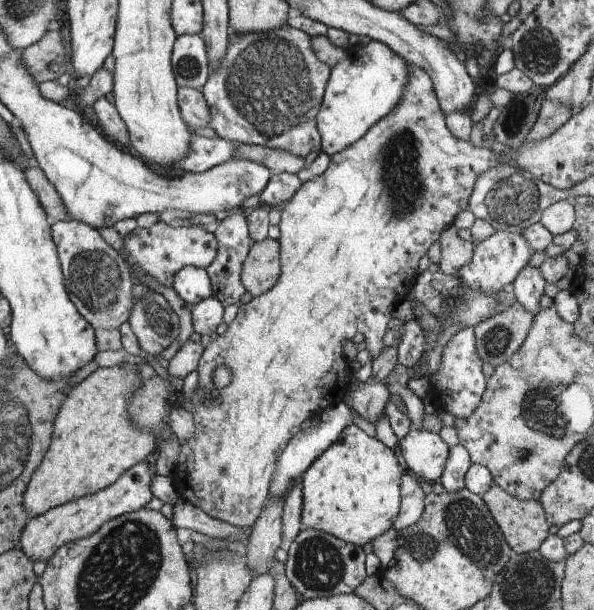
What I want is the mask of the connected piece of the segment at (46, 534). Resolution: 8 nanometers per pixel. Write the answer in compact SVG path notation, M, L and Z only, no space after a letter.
M141 461L130 470L125 471L117 482L108 487L68 503L53 507L45 514L29 519L21 534L20 547L31 560L47 562L66 543L90 537L100 530L106 522L118 516L129 514L139 509L149 507L153 502L153 479L156 477L151 461Z

